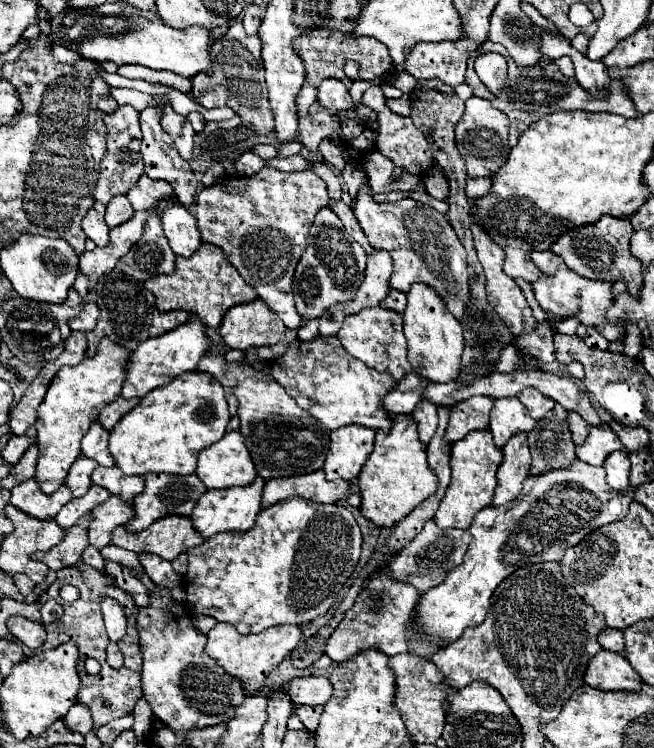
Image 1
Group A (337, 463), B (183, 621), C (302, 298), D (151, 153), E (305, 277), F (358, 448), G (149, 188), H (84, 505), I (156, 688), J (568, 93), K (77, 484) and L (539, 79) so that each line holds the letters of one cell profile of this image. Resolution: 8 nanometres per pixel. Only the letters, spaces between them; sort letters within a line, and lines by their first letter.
A F
B I
C E
D
G
H
J L
K

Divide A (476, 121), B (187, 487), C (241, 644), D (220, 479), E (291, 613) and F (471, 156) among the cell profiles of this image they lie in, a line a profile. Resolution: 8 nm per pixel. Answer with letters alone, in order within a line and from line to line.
A F
B
C
D
E

